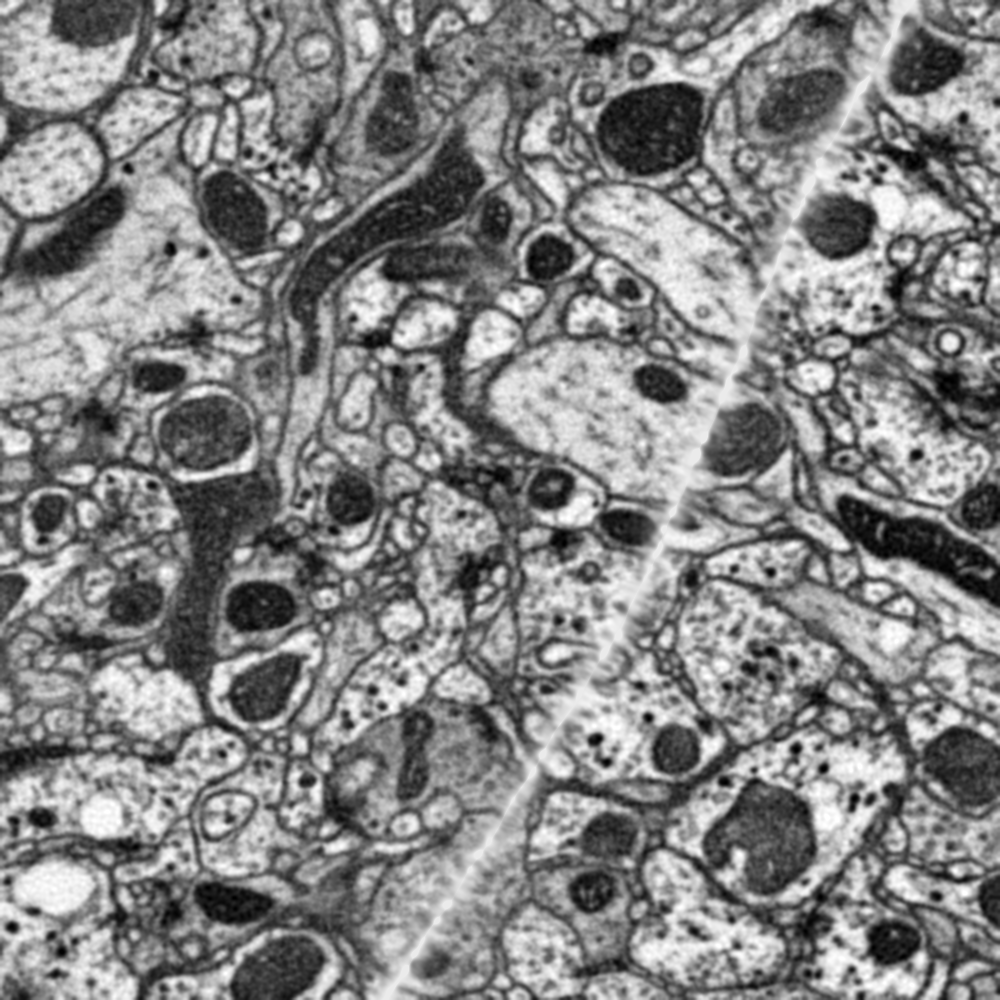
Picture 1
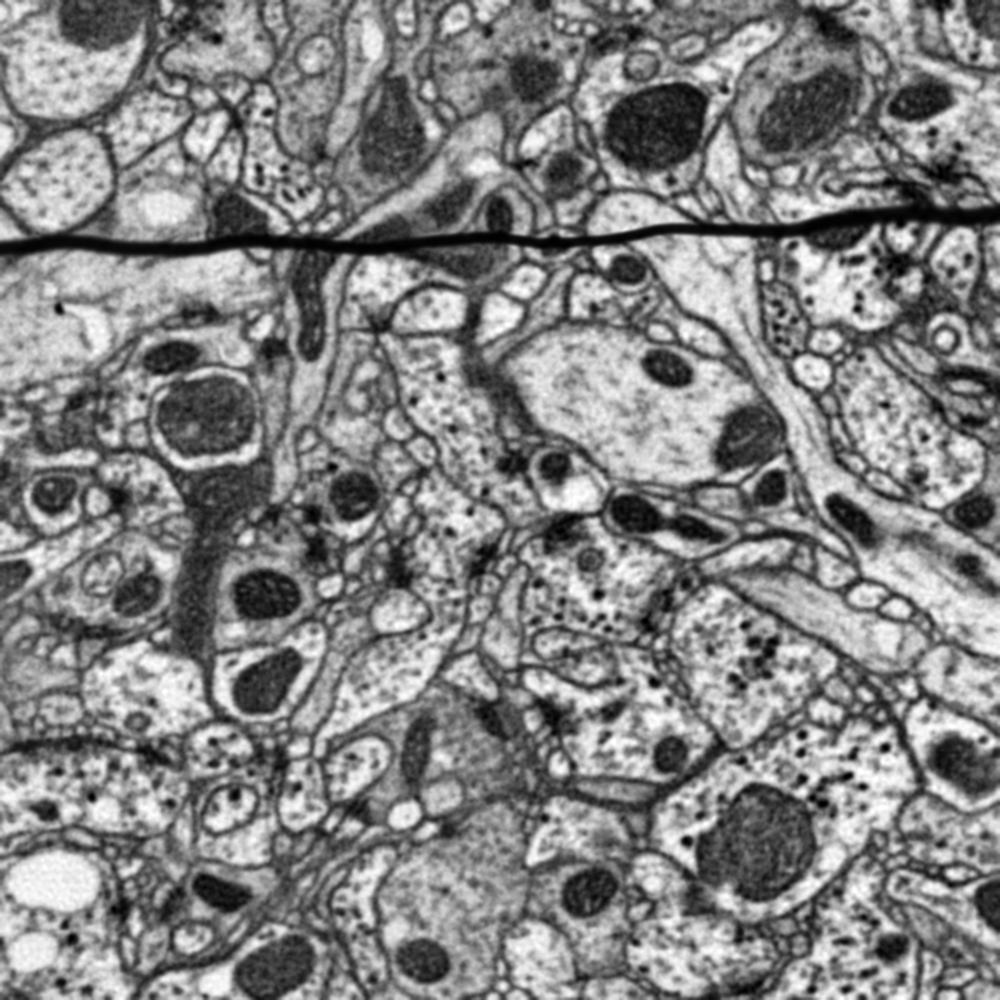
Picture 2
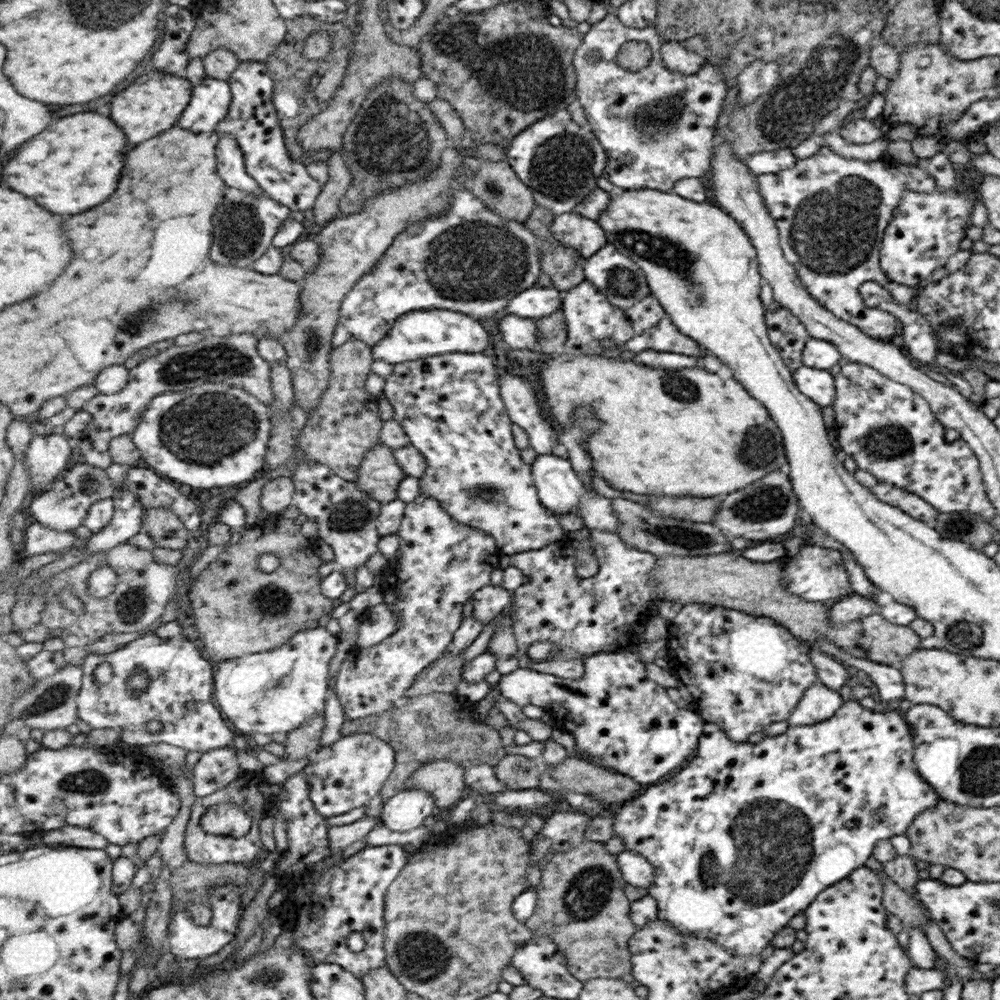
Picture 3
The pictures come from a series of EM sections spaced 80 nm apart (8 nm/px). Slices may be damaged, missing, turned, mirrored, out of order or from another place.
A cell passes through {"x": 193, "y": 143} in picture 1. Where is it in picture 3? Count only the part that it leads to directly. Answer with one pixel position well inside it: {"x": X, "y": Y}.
{"x": 212, "y": 100}

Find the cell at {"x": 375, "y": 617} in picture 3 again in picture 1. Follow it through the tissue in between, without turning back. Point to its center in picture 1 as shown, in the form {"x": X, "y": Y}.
{"x": 400, "y": 619}

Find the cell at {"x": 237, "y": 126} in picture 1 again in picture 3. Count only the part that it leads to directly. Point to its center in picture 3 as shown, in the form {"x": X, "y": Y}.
{"x": 232, "y": 163}

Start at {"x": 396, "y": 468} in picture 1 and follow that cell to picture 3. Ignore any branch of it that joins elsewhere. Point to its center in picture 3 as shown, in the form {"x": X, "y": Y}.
{"x": 381, "y": 475}

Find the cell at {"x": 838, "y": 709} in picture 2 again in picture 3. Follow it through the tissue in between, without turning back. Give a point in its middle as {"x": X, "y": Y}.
{"x": 817, "y": 704}

